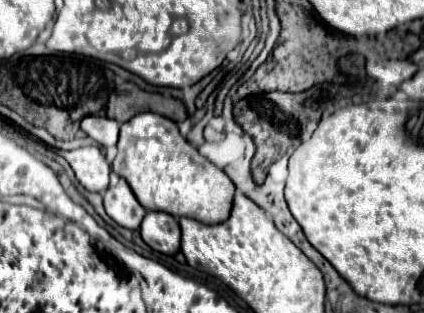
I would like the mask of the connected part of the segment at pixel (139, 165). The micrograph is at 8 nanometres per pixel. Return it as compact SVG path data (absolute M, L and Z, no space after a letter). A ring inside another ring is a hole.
M155 112L133 116L121 124L117 150L111 170L127 180L145 210L167 212L175 218L187 216L205 224L219 224L229 218L235 192L233 182L179 134L173 120Z

